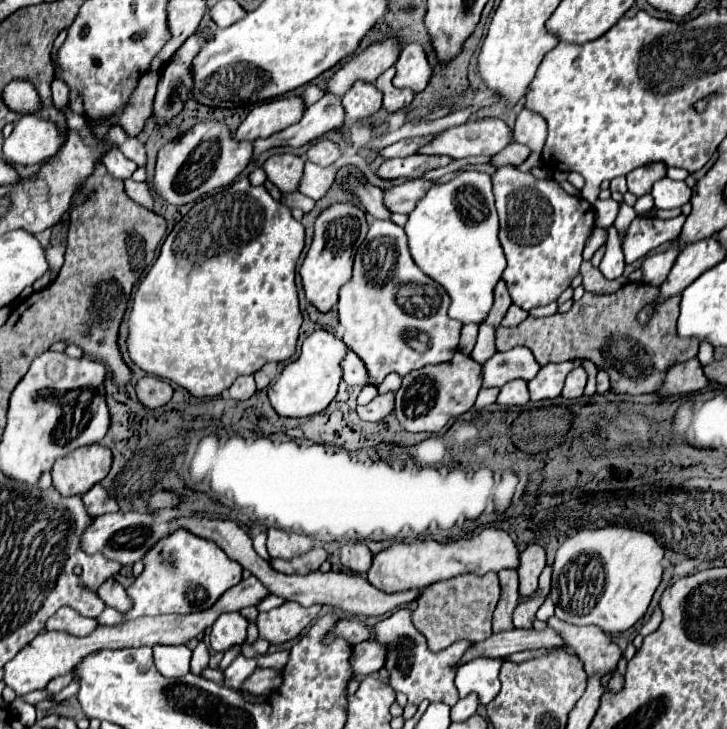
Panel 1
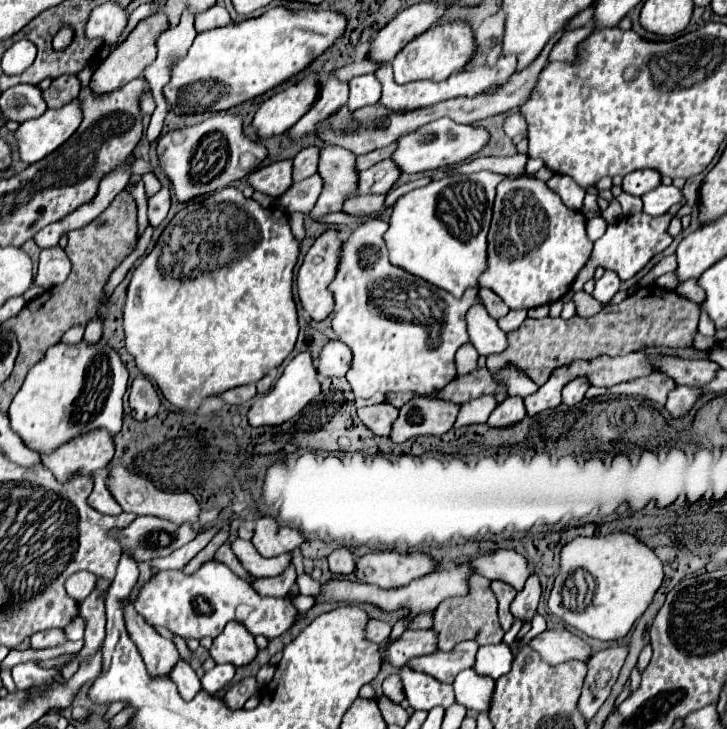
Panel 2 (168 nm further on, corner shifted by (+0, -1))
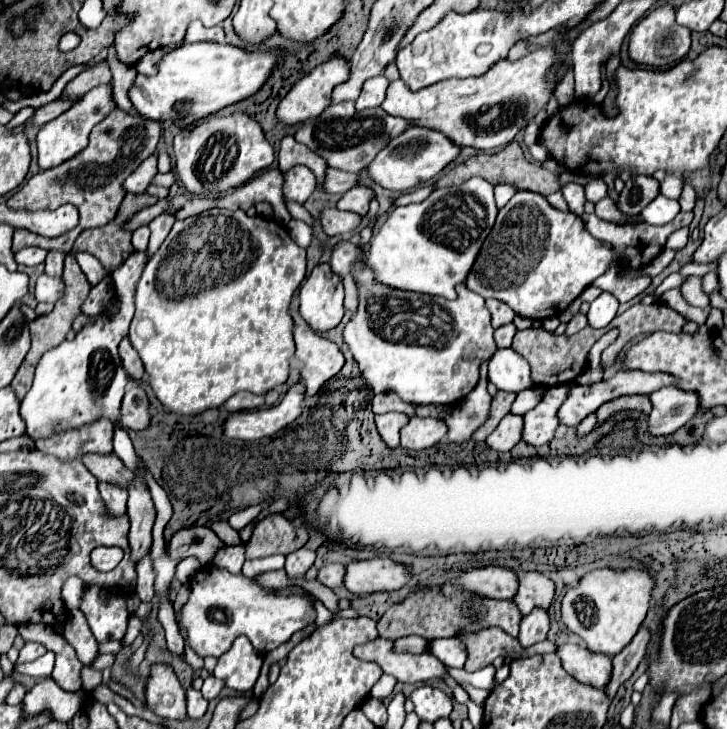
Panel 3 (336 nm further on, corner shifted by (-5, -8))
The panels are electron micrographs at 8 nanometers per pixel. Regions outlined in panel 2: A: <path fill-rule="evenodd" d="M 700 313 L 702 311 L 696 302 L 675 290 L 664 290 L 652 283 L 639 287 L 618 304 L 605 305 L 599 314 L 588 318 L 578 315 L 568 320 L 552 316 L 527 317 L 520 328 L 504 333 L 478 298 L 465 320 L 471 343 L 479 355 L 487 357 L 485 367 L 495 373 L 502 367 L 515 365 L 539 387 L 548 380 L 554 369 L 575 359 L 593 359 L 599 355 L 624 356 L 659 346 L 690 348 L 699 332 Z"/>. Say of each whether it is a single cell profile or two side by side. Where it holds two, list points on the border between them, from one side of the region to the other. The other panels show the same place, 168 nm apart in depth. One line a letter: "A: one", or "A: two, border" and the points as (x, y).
A: two, border (506, 333), (507, 344), (504, 349), (486, 356)

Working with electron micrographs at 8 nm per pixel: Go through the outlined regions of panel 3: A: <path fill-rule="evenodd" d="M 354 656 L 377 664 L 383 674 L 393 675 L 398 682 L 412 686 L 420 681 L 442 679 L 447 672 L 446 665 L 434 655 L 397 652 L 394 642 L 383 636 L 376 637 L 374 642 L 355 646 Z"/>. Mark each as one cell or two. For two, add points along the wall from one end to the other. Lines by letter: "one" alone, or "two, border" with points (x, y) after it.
A: one

